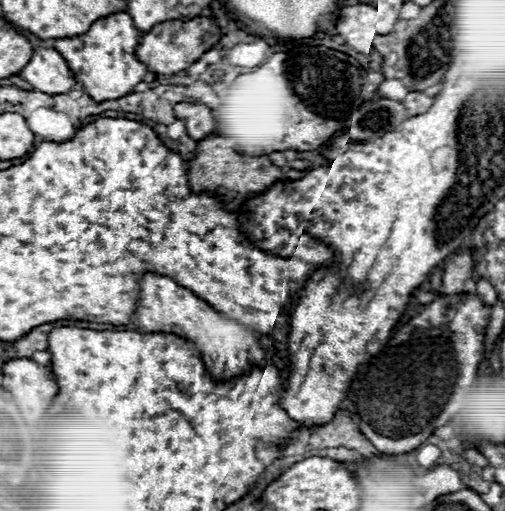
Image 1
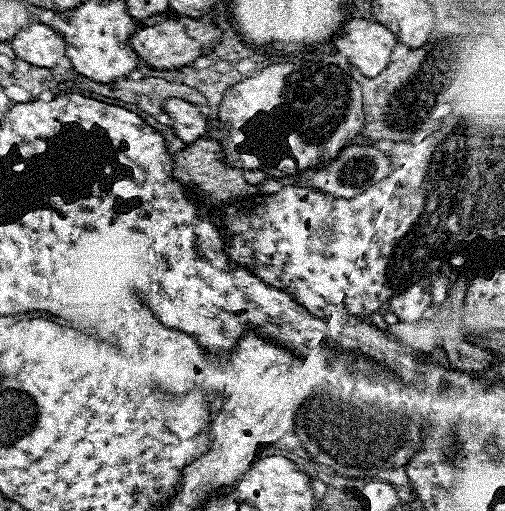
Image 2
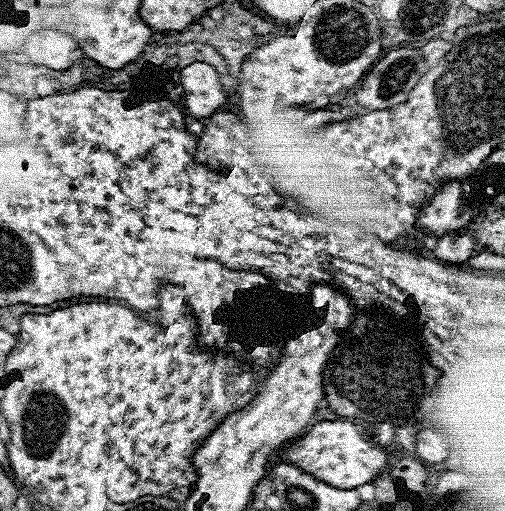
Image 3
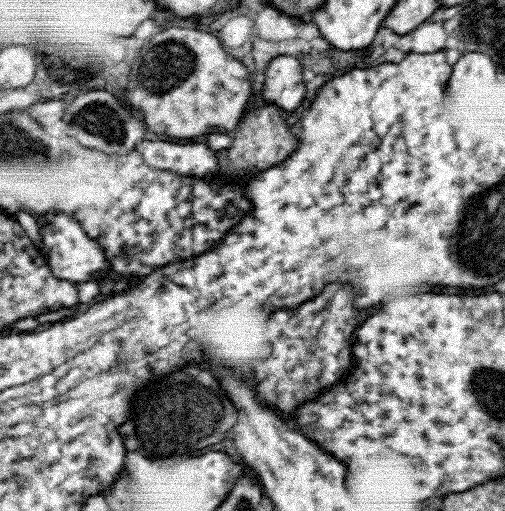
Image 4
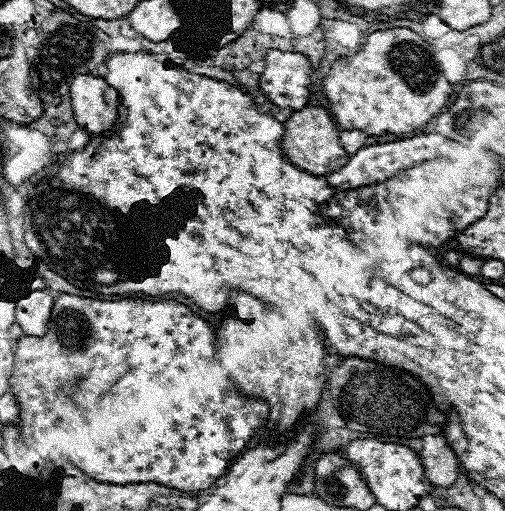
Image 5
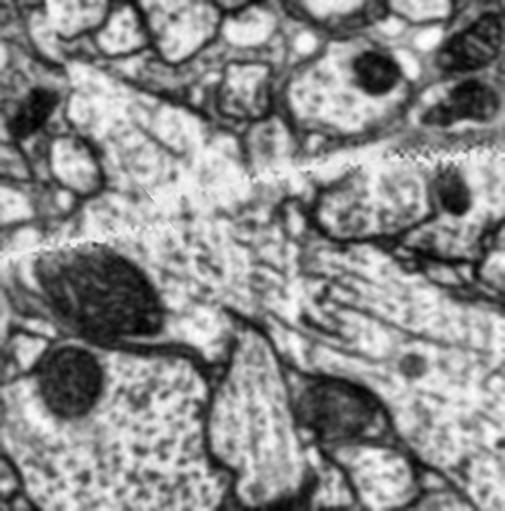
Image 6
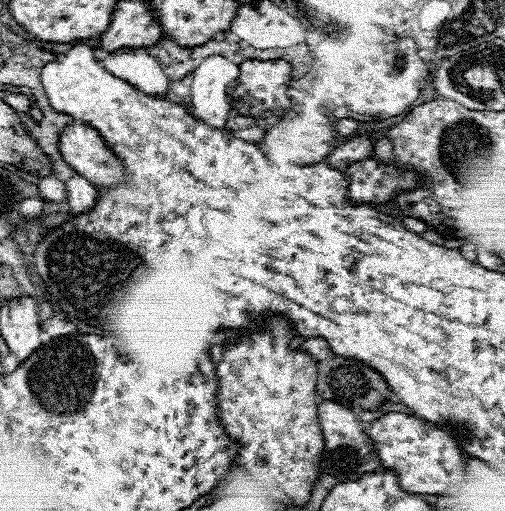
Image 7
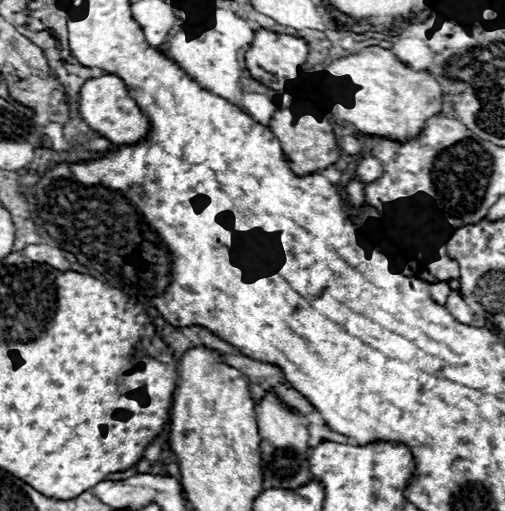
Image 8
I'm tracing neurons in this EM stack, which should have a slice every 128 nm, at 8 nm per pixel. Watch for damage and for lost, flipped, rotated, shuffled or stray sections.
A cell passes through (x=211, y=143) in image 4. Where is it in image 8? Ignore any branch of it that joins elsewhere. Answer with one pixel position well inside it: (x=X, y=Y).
(x=350, y=145)

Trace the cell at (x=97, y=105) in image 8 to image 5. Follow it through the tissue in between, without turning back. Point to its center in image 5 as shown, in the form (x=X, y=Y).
(x=95, y=104)

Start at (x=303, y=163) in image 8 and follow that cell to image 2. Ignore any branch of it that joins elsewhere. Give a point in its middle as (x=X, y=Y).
(x=201, y=167)

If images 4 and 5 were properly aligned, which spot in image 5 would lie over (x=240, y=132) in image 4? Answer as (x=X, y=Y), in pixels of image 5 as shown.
(x=326, y=128)

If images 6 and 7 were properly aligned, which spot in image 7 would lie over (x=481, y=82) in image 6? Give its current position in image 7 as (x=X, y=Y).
(x=487, y=53)

